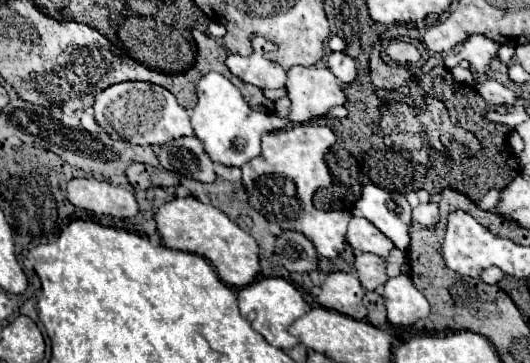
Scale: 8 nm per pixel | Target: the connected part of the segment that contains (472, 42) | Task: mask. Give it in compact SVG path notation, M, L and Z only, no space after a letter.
M473 34L459 46L455 46L455 54L444 60L445 67L450 70L457 66L461 60L467 60L473 68L473 80L471 86L479 86L487 74L491 72L491 62L497 58L501 44L493 38L487 38L483 34Z

